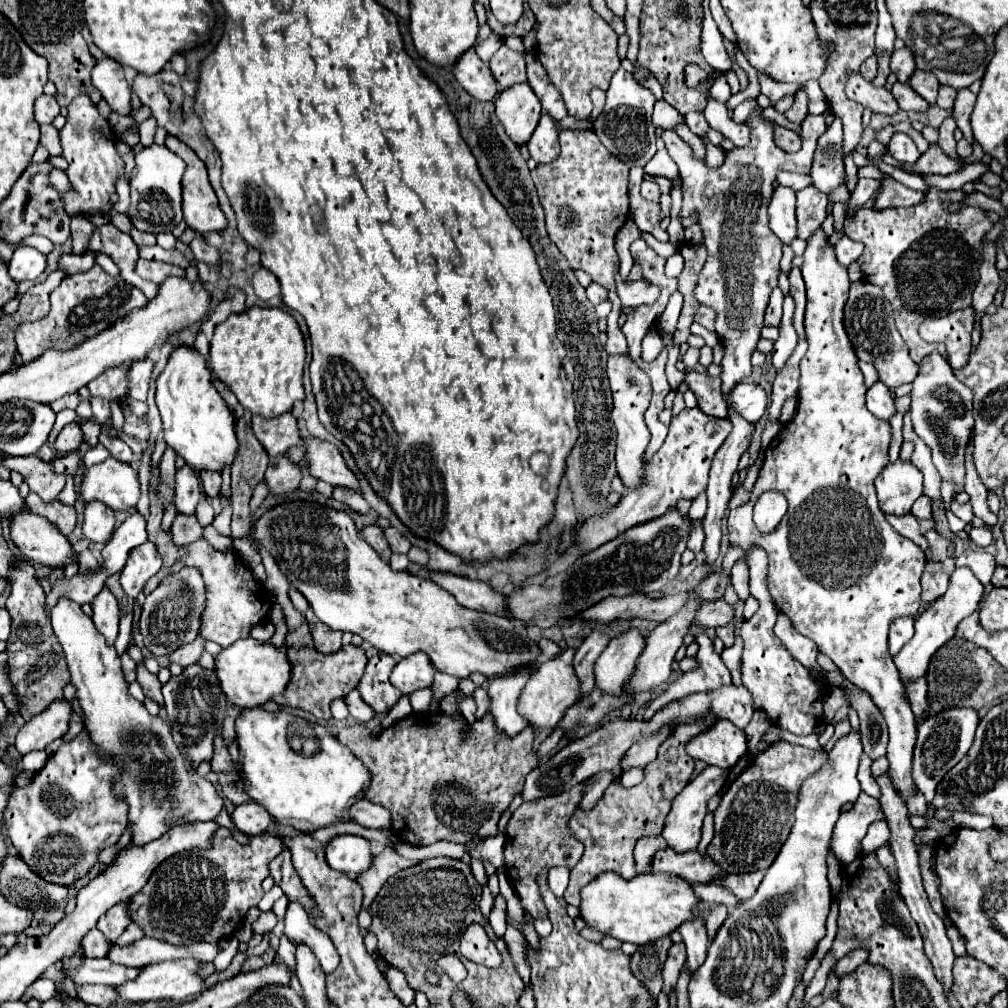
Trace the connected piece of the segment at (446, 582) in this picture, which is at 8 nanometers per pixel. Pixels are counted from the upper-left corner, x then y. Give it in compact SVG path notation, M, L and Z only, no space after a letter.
M430 572L428 580L450 592L464 608L480 610L480 612L492 612L498 616L506 614L506 596L494 592L486 582L480 580L468 580L456 574L446 572Z

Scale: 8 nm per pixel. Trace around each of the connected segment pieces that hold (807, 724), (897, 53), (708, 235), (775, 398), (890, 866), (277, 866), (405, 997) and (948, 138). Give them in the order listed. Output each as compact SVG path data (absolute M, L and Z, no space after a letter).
M754 546L746 554L748 566L750 566L750 594L760 602L760 610L742 624L742 682L752 692L754 704L758 710L764 710L770 720L780 726L782 730L788 730L792 734L810 734L814 732L814 726L818 718L822 716L822 700L824 700L824 684L816 682L808 668L804 668L798 660L790 656L790 652L784 648L780 638L774 634L774 622L778 616L778 610L774 606L774 600L768 592L768 556L764 548Z
M908 48L894 50L894 54L892 54L892 62L890 62L890 70L896 74L898 82L908 82L908 78L910 78L912 72L916 70L912 52L910 52Z
M756 104L754 110L750 112L746 126L750 128L750 144L744 148L736 148L736 150L728 150L724 154L724 164L718 168L708 168L704 160L698 160L692 156L692 148L672 130L664 130L662 132L662 140L666 142L666 150L672 156L672 160L678 166L680 178L682 178L682 208L680 214L682 216L692 216L698 214L698 224L704 232L704 246L708 252L706 264L700 270L698 276L698 284L694 288L694 296L702 306L710 306L716 312L716 334L724 346L724 358L722 358L722 396L728 402L728 392L742 382L744 378L748 378L752 374L752 364L750 364L750 356L756 350L756 344L760 340L760 328L764 326L764 310L770 298L770 292L778 286L778 266L780 266L780 258L782 258L782 244L780 240L770 232L768 228L768 204L774 192L774 182L776 182L776 174L780 170L788 170L788 172L798 172L798 174L810 174L812 168L812 156L816 150L816 142L818 138L826 132L826 124L824 124L824 116L806 116L804 120L804 130L802 130L802 148L798 154L786 154L782 152L776 144L774 144L774 128L770 122L766 122L762 118L762 108Z
M798 340L798 346L794 348L792 356L788 358L786 366L776 374L776 380L774 380L774 390L772 390L772 404L768 408L768 416L770 418L780 418L780 408L784 404L784 400L792 398L798 394L798 378L800 378L800 360L806 352L806 342L804 340Z
M882 846L882 848L878 848L876 854L878 854L880 864L892 874L894 882L898 882L898 876L896 876L896 868L894 868L894 858L892 858L892 852L890 852L890 846Z
M284 848L272 862L270 862L270 876L274 878L274 882L284 890L284 894L294 900L300 902L306 910L314 908L314 900L310 898L310 894L306 892L306 888L302 886L294 866L292 866L292 858L290 852Z
M388 966L388 972L386 972L386 978L388 978L388 984L390 984L390 990L400 998L400 1002L404 1006L410 1006L414 1004L414 998L416 998L416 992L408 986L404 974L400 974L400 970Z
M952 118L944 120L940 126L940 136L938 136L938 146L950 156L950 158L958 158L956 154L956 140L954 140L954 130L956 130L956 122Z

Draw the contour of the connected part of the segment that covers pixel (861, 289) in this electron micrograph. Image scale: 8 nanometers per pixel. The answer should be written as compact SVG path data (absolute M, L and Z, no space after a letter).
M854 282L850 286L850 298L846 302L844 310L844 326L848 332L848 338L856 350L856 356L864 362L872 362L874 368L878 370L880 382L886 384L890 390L912 382L918 374L918 364L910 358L908 346L900 338L896 326L894 326L894 316L888 300L882 294L882 288L866 282Z

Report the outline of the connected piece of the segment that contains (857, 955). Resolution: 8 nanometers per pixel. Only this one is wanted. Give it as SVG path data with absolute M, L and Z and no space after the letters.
M854 950L854 952L850 952L846 958L842 958L842 960L838 960L838 964L836 964L836 978L840 978L840 976L846 976L848 972L854 972L860 964L864 964L866 962L866 958L868 958L868 952L866 950Z

